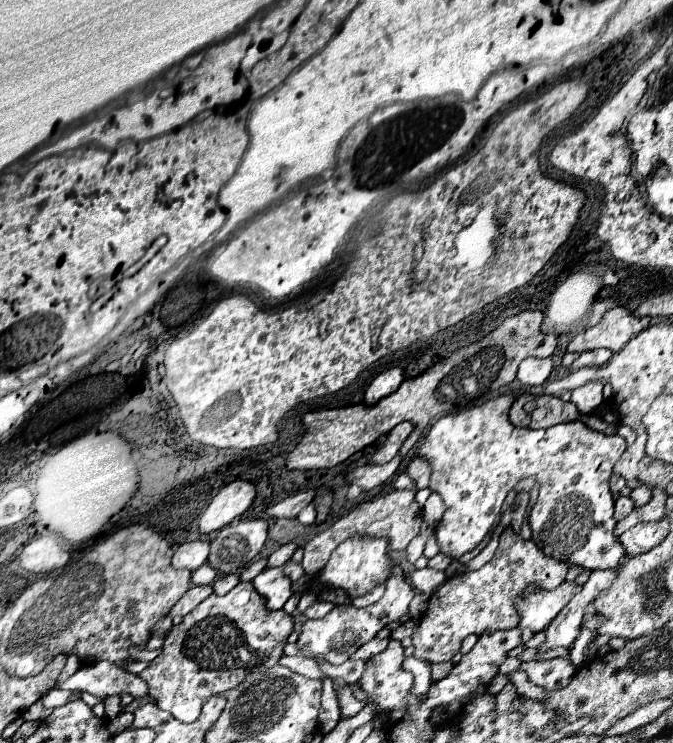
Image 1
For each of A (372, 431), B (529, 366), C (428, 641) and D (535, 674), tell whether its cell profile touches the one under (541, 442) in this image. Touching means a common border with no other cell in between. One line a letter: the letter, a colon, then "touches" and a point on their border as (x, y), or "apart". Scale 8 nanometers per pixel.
A: touches (447, 412)
B: apart
C: touches (558, 559)
D: apart

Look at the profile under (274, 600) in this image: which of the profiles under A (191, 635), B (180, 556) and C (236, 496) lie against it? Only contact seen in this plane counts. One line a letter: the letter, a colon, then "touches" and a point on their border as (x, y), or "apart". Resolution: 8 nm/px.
A: touches (263, 599)
B: apart
C: apart

